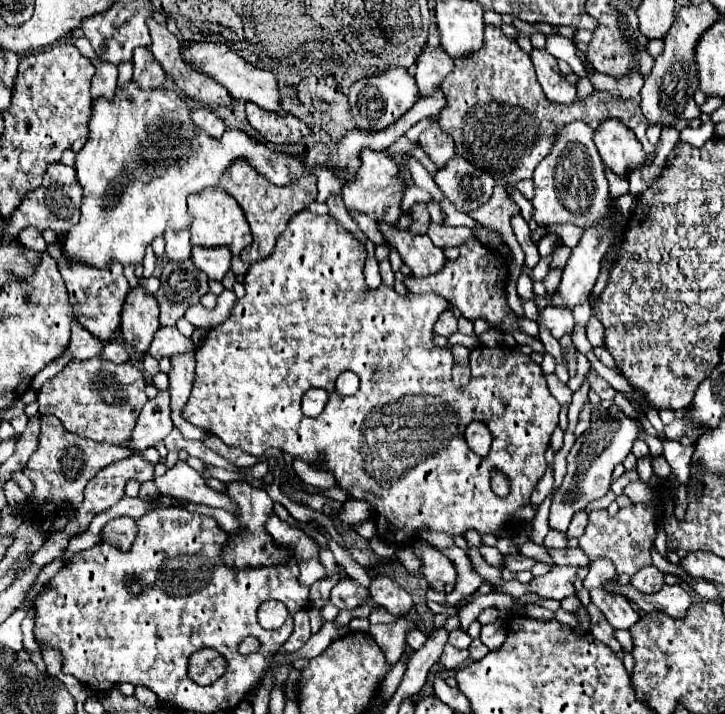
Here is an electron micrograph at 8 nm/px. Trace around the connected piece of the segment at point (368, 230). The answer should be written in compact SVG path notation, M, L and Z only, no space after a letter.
M347 209L347 211L349 211L349 215L351 215L351 219L357 223L357 227L367 235L367 239L371 239L375 245L385 243L385 241L383 241L383 235L381 235L381 231L379 231L379 227L377 227L377 223L375 223L375 219L371 219L371 217L367 217L367 215L361 215L361 213L351 213L351 209Z

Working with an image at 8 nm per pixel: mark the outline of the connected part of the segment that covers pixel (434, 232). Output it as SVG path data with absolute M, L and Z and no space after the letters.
M431 223L429 227L429 239L441 249L459 247L463 241L471 237L473 237L473 231L469 227L449 227L449 225L437 225L437 223Z

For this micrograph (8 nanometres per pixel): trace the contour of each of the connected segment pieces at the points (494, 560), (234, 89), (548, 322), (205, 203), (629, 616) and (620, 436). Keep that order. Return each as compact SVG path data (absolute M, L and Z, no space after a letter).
M481 543L479 551L481 551L481 555L485 557L485 561L487 561L489 565L493 565L493 567L501 567L501 563L503 563L503 557L501 557L501 553L499 553L495 547L489 547L489 545Z
M191 43L189 47L183 49L183 59L191 67L211 75L217 83L221 83L231 93L231 97L241 99L241 101L251 101L251 103L255 103L255 105L259 105L261 109L267 109L267 111L279 111L281 93L279 93L279 85L277 85L275 75L269 73L269 71L263 71L259 67L249 65L243 57L239 57L227 45L221 45L221 43Z
M547 307L539 319L545 323L545 327L551 331L555 339L561 339L565 333L569 333L575 325L575 319L569 309L559 309L559 307Z
M219 187L203 189L199 193L193 193L189 197L189 213L193 217L193 223L189 227L191 231L191 245L199 247L229 247L233 255L239 255L247 245L251 245L251 229L247 225L245 213L239 207L239 203L225 193Z
M593 589L589 595L591 603L601 609L615 629L629 629L639 619L639 613L633 611L631 603L621 595L609 595L605 589Z
M617 405L605 409L599 415L599 419L591 423L591 427L575 441L573 449L567 455L567 475L563 479L563 485L555 493L549 511L551 529L565 533L573 513L585 509L587 503L603 497L609 491L613 467L619 465L629 455L633 441L637 437L639 437L639 425L629 415L625 415L623 409Z

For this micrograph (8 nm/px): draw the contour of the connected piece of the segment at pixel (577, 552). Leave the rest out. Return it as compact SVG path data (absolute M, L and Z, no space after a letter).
M549 549L549 555L555 565L575 565L575 567L589 567L591 559L581 549Z

